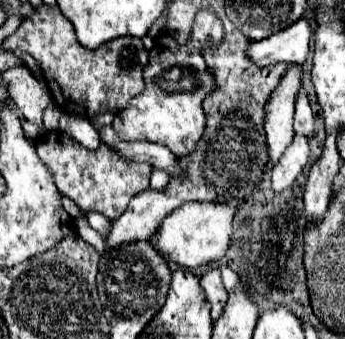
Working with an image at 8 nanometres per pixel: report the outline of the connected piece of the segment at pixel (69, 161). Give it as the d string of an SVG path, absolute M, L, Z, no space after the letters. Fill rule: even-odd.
M61 131L45 133L35 143L39 159L47 165L53 175L57 189L67 195L83 213L97 211L107 219L115 219L129 205L129 199L145 189L149 189L149 177L153 167L147 163L127 161L107 143L101 143L97 149L87 149L77 141L71 141L69 135Z

